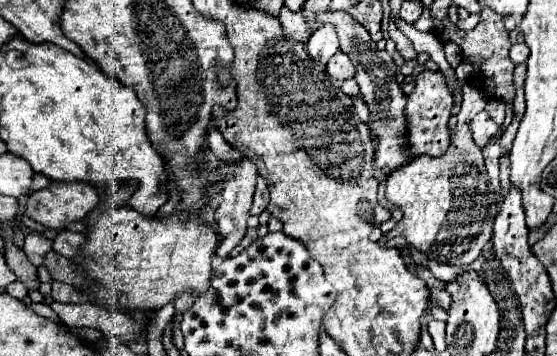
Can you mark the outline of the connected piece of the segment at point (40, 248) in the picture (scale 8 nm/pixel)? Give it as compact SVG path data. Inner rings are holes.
M28 231L26 235L26 243L24 243L24 253L26 257L36 265L40 267L44 263L44 257L46 253L52 249L52 241L46 239L44 235L40 233L34 233L34 231Z

